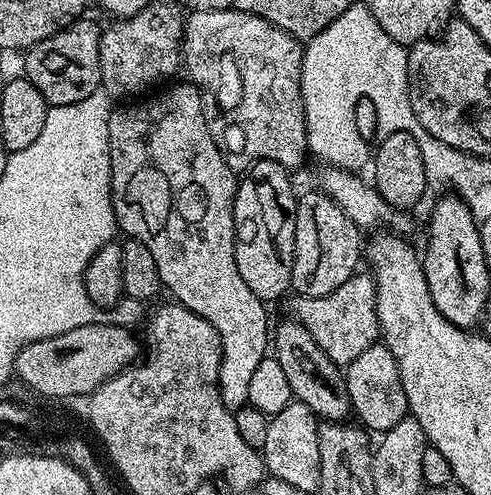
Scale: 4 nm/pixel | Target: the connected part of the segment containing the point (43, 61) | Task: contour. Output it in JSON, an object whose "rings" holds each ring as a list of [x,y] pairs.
{"rings":[[[82,17],[73,23],[70,27],[63,27],[61,30],[56,31],[51,37],[47,37],[42,43],[36,43],[34,47],[28,48],[25,59],[25,71],[23,71],[24,78],[31,81],[31,85],[35,85],[35,89],[39,89],[39,93],[43,93],[46,104],[58,107],[59,105],[71,105],[75,101],[83,101],[83,97],[91,97],[91,93],[95,93],[101,87],[101,70],[99,69],[99,41],[101,40],[102,28],[96,27],[92,23],[92,18]]]}

